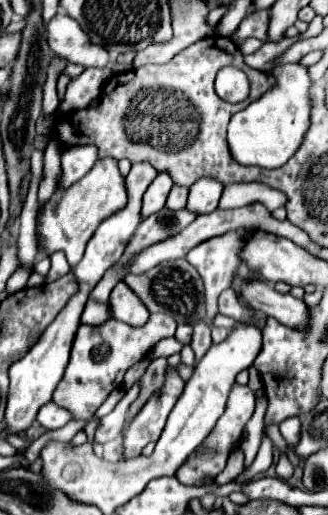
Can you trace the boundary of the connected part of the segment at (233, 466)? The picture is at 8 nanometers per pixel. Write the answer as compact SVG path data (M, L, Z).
M233 451L227 461L227 467L215 479L219 485L223 485L223 483L233 481L241 471L243 471L243 451Z

